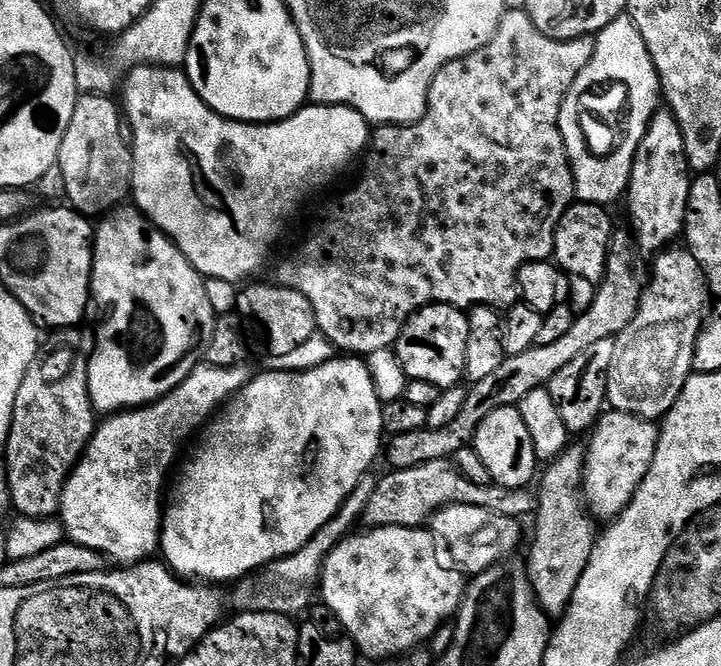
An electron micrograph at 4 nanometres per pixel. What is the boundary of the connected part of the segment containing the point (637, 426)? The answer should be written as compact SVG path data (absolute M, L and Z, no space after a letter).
M608 410L600 417L590 433L592 441L586 444L582 483L585 505L597 521L611 522L626 510L642 478L646 478L650 470L650 462L654 462L659 437L659 427L653 421L643 420L634 414Z

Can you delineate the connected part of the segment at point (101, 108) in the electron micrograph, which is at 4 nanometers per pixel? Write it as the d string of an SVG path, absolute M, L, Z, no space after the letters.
M108 94L81 95L60 147L58 163L66 182L67 203L89 218L103 217L123 205L132 190L132 150L122 123L121 105L112 98Z

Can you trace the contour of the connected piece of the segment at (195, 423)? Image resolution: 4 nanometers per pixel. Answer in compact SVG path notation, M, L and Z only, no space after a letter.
M201 362L177 388L167 392L162 399L145 404L143 408L109 415L105 419L108 421L105 424L103 421L97 427L84 457L77 462L64 487L58 519L64 525L67 539L73 544L81 544L90 550L100 552L109 561L117 560L120 563L117 565L120 566L135 566L155 557L152 555L157 555L160 547L162 497L169 483L168 471L171 470L180 447L188 439L191 441L204 425L213 419L217 409L232 399L236 391L248 385L250 372L246 369L244 366L227 368Z

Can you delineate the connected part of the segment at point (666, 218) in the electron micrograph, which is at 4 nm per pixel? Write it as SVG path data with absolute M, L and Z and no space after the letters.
M659 109L635 152L626 193L632 228L640 228L644 244L648 242L658 253L683 233L691 181L692 171L685 156L681 128L669 109Z

